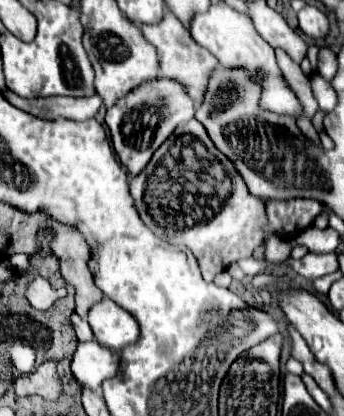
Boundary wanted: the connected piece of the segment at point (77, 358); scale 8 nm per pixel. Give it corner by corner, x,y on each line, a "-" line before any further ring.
96,340
78,342
72,356
72,374
80,384
100,390
102,380
116,376
120,354
100,346

